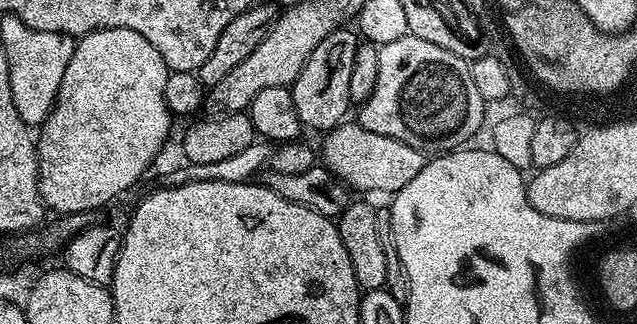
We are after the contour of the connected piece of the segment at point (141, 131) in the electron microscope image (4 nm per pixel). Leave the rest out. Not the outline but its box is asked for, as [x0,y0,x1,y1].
[36,28,171,216]

